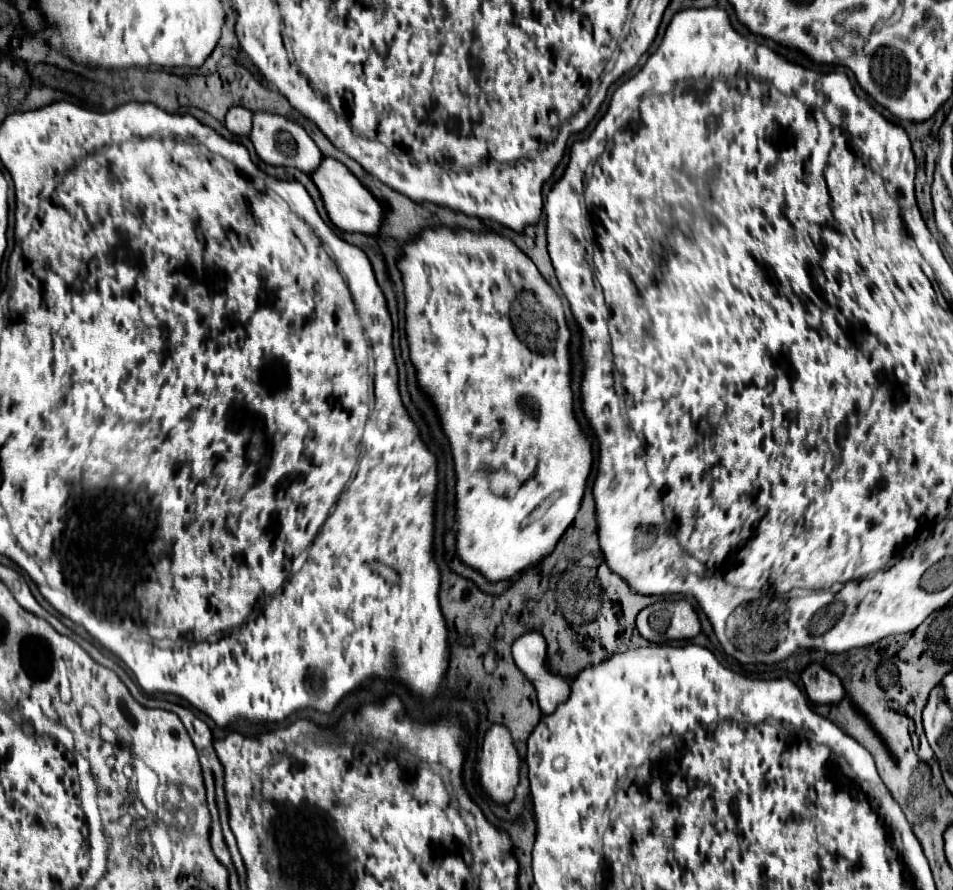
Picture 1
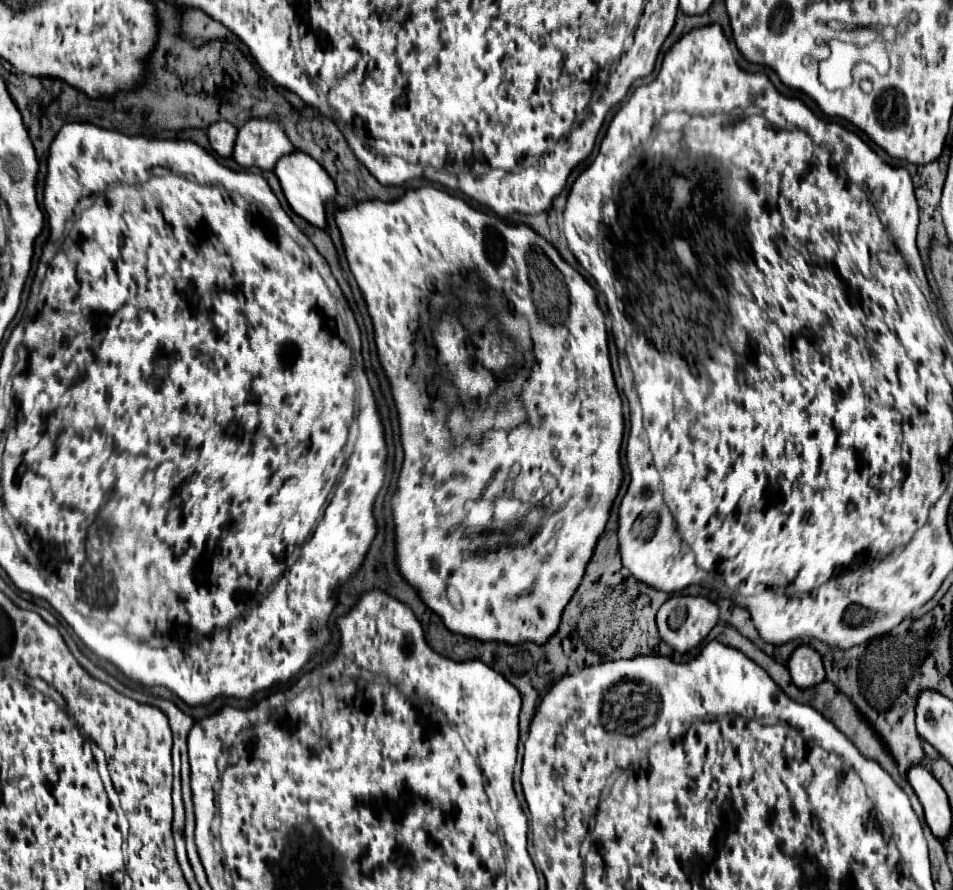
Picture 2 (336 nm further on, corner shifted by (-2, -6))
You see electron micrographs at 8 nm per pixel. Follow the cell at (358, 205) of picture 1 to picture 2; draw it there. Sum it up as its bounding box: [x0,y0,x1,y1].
[273,151,337,229]

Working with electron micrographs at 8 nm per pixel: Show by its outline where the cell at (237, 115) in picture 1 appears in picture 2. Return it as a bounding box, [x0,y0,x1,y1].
[207,121,237,157]

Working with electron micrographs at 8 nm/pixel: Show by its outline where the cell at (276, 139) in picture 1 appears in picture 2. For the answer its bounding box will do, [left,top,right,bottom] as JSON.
[233,119,293,171]

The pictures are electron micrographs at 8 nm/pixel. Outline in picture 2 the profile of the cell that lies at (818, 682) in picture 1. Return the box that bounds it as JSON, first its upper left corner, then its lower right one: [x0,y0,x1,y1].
[787,645,825,689]

